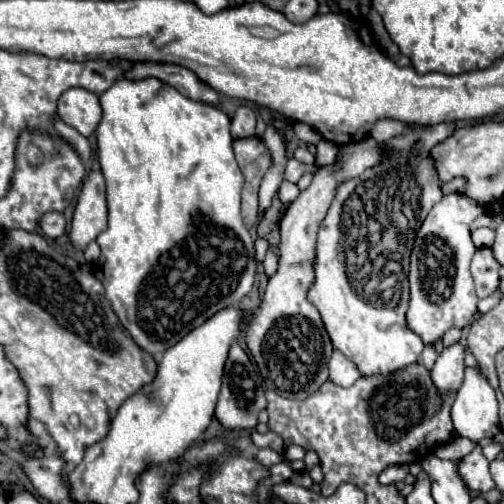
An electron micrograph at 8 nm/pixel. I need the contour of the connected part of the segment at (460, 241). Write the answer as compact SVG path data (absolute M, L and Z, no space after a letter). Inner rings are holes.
M449 194L431 208L417 232L409 268L411 298L407 324L423 338L425 344L437 344L449 328L469 326L473 314L477 312L477 296L469 272L469 262L477 248L471 240L469 224L483 212L485 208L481 208L475 200L469 200L469 196Z

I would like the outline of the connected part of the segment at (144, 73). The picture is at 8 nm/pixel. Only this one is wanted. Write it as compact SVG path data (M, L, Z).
M139 62L133 66L133 70L129 70L125 74L127 78L133 80L141 80L141 78L149 78L155 76L161 82L175 86L181 94L203 102L203 104L213 104L217 106L221 96L217 90L213 90L209 84L205 84L195 72L191 72L189 68L177 66L177 64L157 64L157 62Z

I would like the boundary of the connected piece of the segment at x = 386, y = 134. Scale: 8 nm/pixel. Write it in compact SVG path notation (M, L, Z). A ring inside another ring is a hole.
M381 118L381 120L377 120L377 122L371 126L369 136L375 138L377 142L385 142L385 140L389 140L389 138L393 138L393 136L403 134L405 128L407 128L407 124L403 124L403 122L399 122L399 120Z

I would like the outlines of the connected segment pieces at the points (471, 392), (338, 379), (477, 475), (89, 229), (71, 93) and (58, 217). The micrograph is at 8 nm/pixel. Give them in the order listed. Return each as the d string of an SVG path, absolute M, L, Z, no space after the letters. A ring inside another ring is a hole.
M465 368L463 386L455 394L451 418L457 436L473 442L491 438L499 432L497 398L489 380L479 368Z
M335 350L329 360L329 380L337 386L351 386L357 378L361 378L357 366L345 354Z
M477 446L465 458L461 458L457 462L457 468L459 468L459 476L463 478L463 482L469 488L481 490L481 492L487 492L487 490L495 488L495 482L489 474L489 460L481 454L481 446Z
M91 172L77 198L69 238L77 250L85 250L107 228L107 200L105 178L101 172Z
M69 88L67 92L63 92L57 104L57 112L65 124L75 128L83 136L93 134L97 124L101 122L99 96L83 88Z
M47 212L41 218L39 226L41 226L43 234L49 236L49 238L59 238L61 234L65 234L65 218L59 212Z

